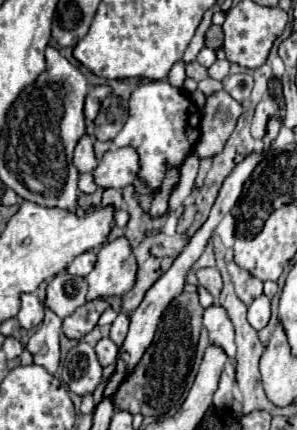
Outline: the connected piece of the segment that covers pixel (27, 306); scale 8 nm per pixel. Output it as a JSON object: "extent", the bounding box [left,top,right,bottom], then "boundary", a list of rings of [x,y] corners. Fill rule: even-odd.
{"extent":[17,294,43,330],"boundary":[[[35,294],[21,296],[21,310],[17,314],[17,320],[25,330],[33,330],[43,322],[43,306]]]}

